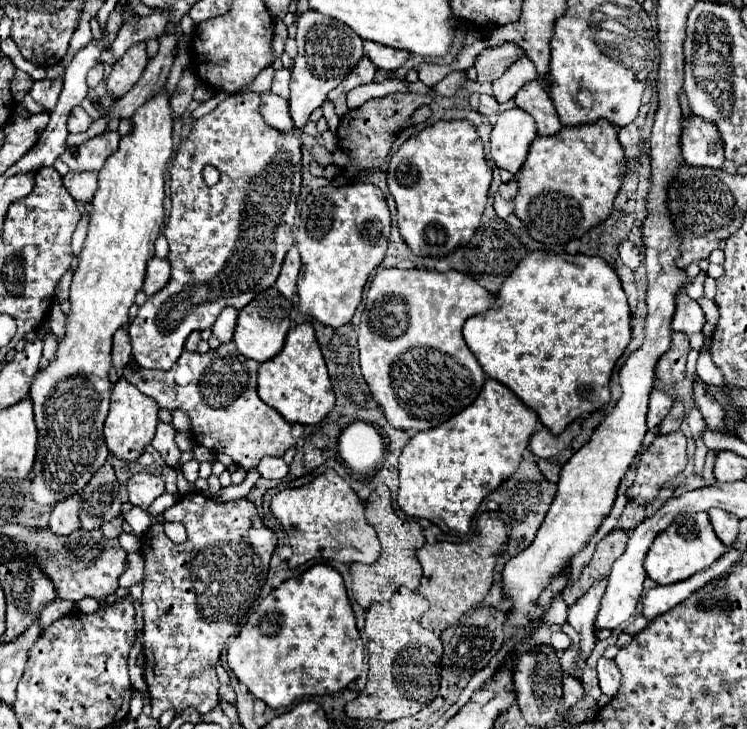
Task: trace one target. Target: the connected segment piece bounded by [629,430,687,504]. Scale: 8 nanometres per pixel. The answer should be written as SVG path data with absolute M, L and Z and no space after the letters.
M677 430L677 432L657 436L655 442L647 448L647 452L641 456L635 484L629 488L629 498L635 498L639 504L649 504L657 496L661 486L665 482L673 480L681 470L685 470L685 466L687 466L687 438L685 438L685 434L681 430Z

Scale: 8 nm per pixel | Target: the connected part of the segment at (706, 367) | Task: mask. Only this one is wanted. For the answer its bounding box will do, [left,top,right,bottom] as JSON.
[697,350,727,390]

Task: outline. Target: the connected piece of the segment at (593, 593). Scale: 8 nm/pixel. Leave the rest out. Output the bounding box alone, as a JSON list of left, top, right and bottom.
[567,580,607,660]

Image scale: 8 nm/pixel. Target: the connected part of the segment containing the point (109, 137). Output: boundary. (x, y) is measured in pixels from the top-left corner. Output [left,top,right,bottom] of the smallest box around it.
[61,132,121,172]

